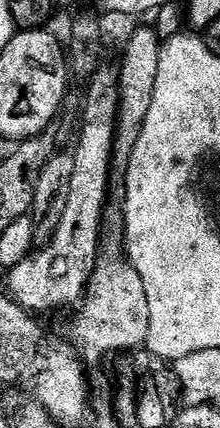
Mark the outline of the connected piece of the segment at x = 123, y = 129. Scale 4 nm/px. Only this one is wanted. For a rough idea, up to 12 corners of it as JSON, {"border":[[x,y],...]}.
{"border":[[133,30],[117,66],[114,160],[126,162],[153,107],[163,42]]}

